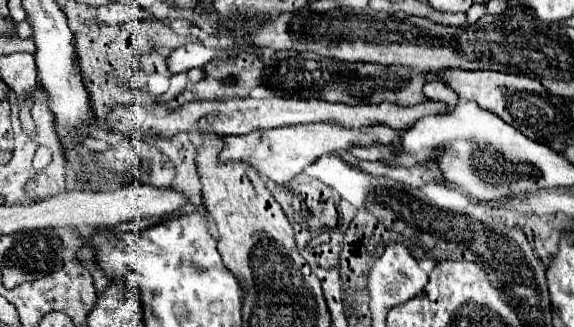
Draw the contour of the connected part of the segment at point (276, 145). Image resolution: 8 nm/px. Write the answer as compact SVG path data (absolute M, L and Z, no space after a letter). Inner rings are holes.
M332 121L320 123L304 123L304 125L290 125L290 127L274 127L274 129L258 129L248 135L232 135L226 137L226 147L220 153L220 161L248 161L260 171L264 181L288 183L300 171L304 171L310 163L320 159L326 153L334 151L348 151L356 145L376 145L374 141L382 141L380 145L388 145L388 141L398 141L404 135L404 129L388 129L388 125L368 125L360 129L346 129Z

